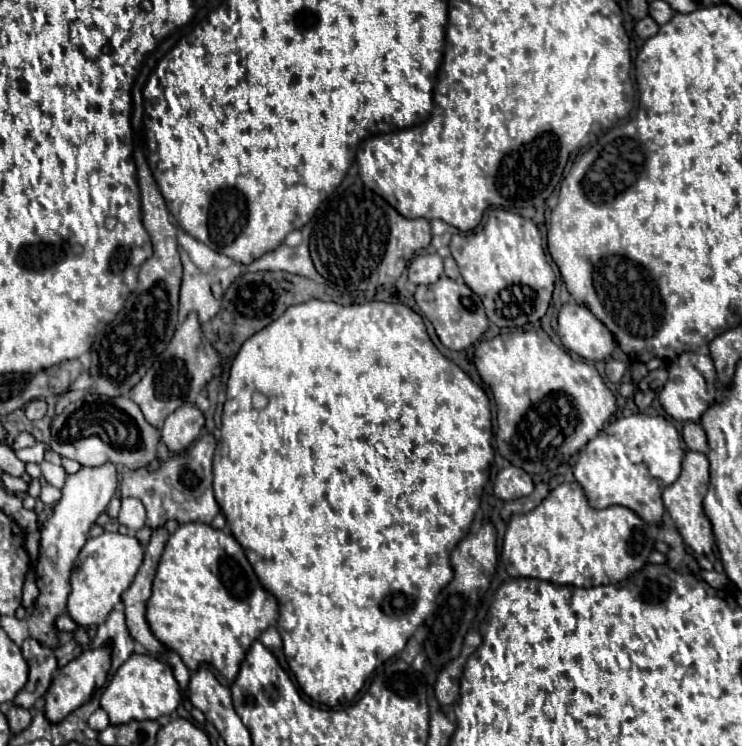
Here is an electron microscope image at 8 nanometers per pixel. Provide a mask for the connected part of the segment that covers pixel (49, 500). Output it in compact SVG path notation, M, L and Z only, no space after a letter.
M48 483L42 485L42 493L40 493L40 501L42 501L42 503L46 503L46 505L54 505L60 497L62 497L60 489L56 489L56 487L48 485Z

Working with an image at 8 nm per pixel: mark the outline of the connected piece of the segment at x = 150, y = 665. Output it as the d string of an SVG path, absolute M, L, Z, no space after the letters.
M132 655L112 677L108 687L102 693L100 707L108 713L110 725L122 725L128 721L158 719L176 711L180 703L180 687L174 679L172 667L150 655Z

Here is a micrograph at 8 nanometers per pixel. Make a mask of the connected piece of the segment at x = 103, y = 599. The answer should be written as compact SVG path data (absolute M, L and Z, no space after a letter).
M102 533L100 537L90 537L80 551L80 557L70 577L72 591L68 595L68 615L80 627L104 623L110 611L120 603L120 595L130 587L136 571L142 565L142 559L144 549L132 535Z

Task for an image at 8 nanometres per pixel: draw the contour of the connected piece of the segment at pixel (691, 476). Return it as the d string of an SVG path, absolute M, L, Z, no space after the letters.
M686 451L680 477L672 485L668 485L664 489L662 499L664 499L664 507L666 507L666 511L670 515L670 519L674 521L676 529L680 531L684 543L690 549L694 549L694 553L698 553L698 555L710 555L712 553L712 547L714 547L712 523L706 517L704 507L702 507L702 501L704 501L706 491L708 491L708 459L706 459L704 453Z

